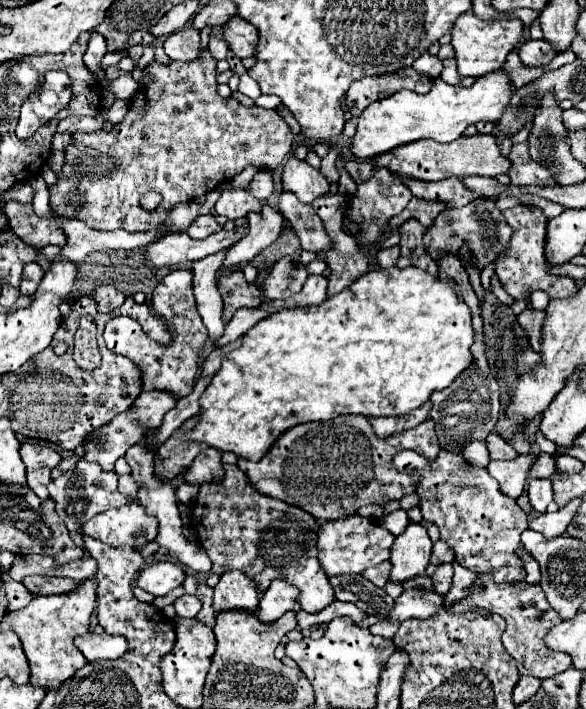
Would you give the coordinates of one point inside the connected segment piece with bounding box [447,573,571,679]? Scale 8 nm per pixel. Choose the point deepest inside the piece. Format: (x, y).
(529, 617)

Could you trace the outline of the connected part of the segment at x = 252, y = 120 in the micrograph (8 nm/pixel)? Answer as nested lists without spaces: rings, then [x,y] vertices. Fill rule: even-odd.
[[[201,49],[193,61],[171,61],[167,65],[151,61],[147,67],[143,67],[143,71],[149,75],[149,81],[139,85],[121,123],[113,125],[111,131],[75,131],[71,135],[71,143],[65,149],[63,169],[57,175],[57,183],[49,187],[51,209],[61,217],[79,219],[97,231],[125,229],[133,233],[165,229],[169,211],[177,203],[191,203],[207,195],[209,191],[239,175],[247,165],[255,165],[259,169],[277,169],[291,153],[293,133],[277,111],[267,111],[263,107],[243,107],[237,99],[223,99],[217,93],[215,63],[217,59],[209,53],[209,49]],[[73,191],[83,197],[79,207],[67,201],[67,195]],[[147,191],[161,195],[157,209],[149,211],[141,207],[141,195]]]

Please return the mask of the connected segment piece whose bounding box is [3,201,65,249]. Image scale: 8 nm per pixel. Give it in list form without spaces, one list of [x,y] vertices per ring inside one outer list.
[[[11,201],[5,205],[3,213],[9,219],[11,229],[15,235],[33,247],[45,247],[45,245],[65,245],[65,233],[63,229],[51,221],[51,219],[41,219],[33,213],[31,205],[21,205],[17,201]]]

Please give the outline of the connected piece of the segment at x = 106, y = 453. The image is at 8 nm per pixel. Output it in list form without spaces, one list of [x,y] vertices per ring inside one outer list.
[[[141,391],[141,395],[135,399],[135,405],[125,411],[125,413],[119,413],[109,425],[97,429],[95,433],[91,433],[91,437],[85,441],[85,457],[87,461],[97,461],[101,465],[103,471],[113,471],[113,465],[119,457],[123,457],[127,453],[129,447],[133,447],[135,443],[139,443],[143,439],[143,433],[145,429],[151,429],[151,427],[159,427],[161,421],[163,421],[163,415],[173,409],[177,403],[175,395],[167,393],[167,391]]]

